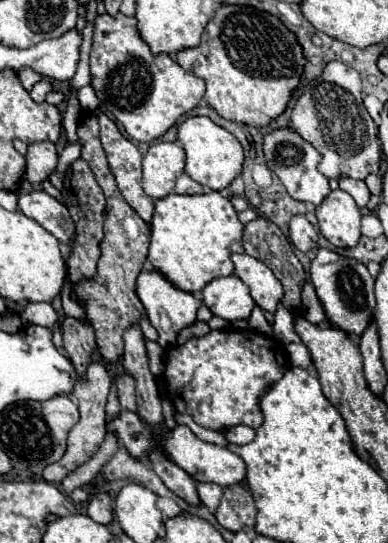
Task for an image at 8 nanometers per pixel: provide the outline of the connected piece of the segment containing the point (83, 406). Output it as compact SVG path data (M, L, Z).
M91 364L87 374L85 374L85 380L77 380L75 382L75 390L73 390L73 398L77 398L79 402L79 414L81 414L81 420L71 428L69 432L69 438L67 438L67 450L63 454L63 458L55 464L49 464L45 470L43 470L43 478L47 482L53 482L53 484L61 484L61 480L73 472L77 466L81 466L83 462L87 462L101 446L103 442L103 436L105 436L105 402L107 402L107 394L109 394L109 388L111 388L111 376L105 368L105 364Z

